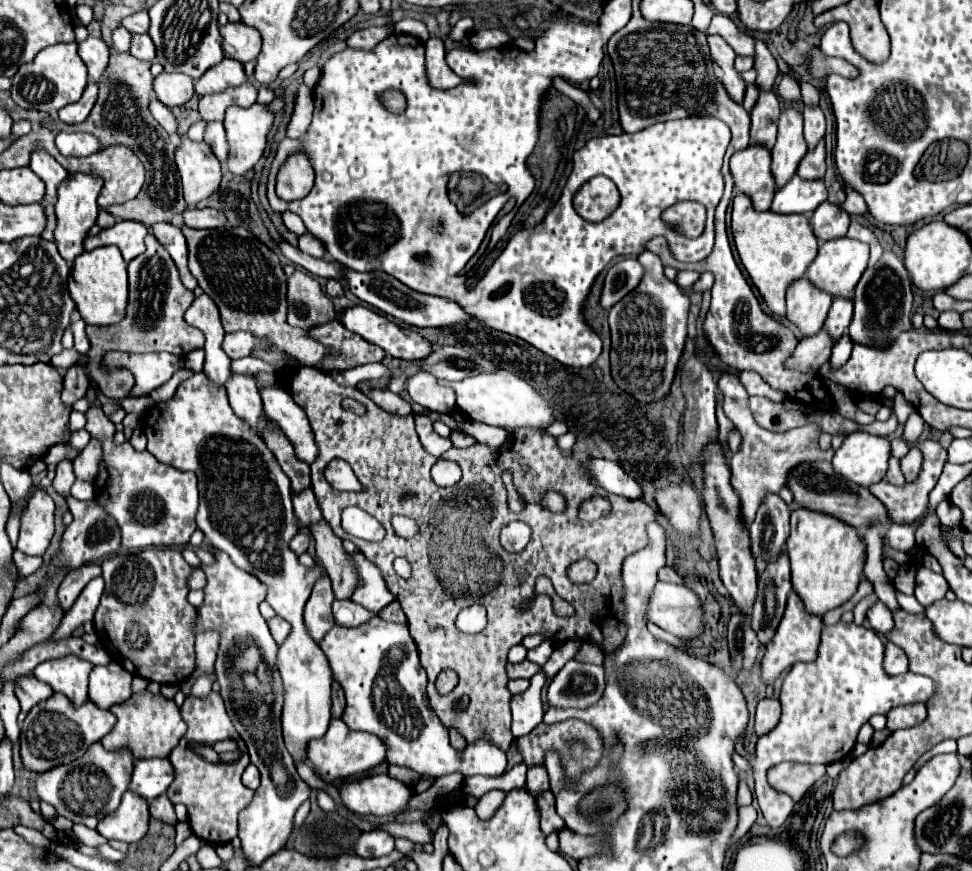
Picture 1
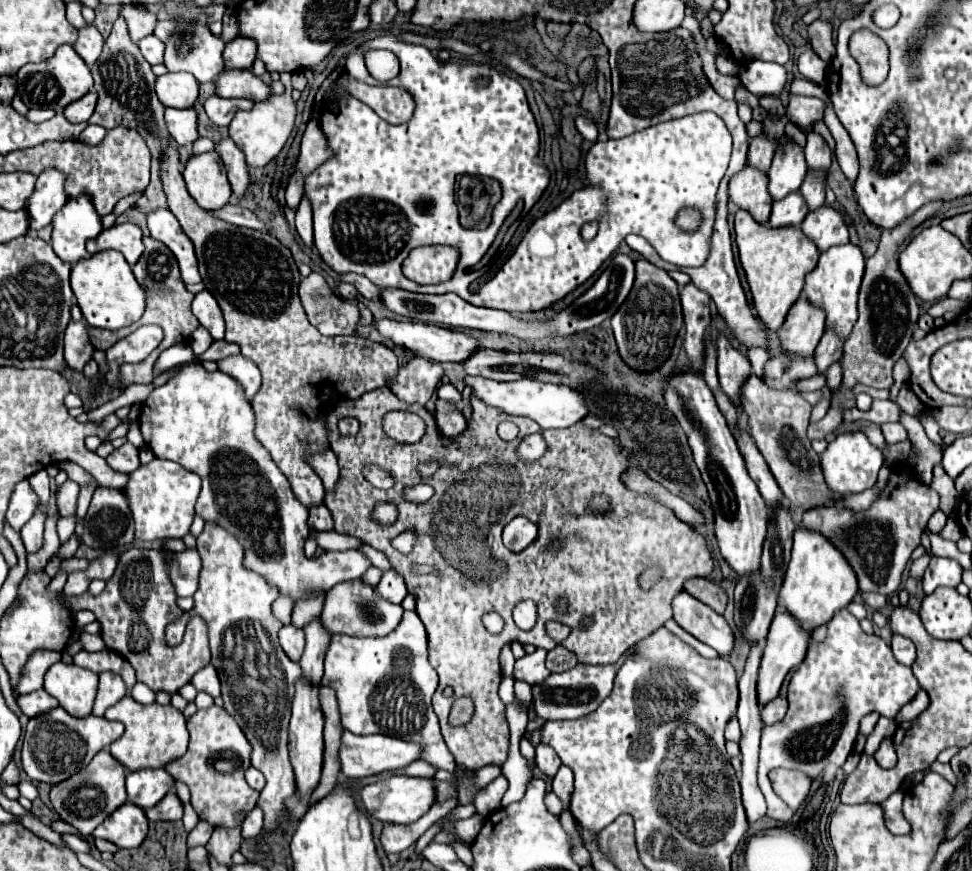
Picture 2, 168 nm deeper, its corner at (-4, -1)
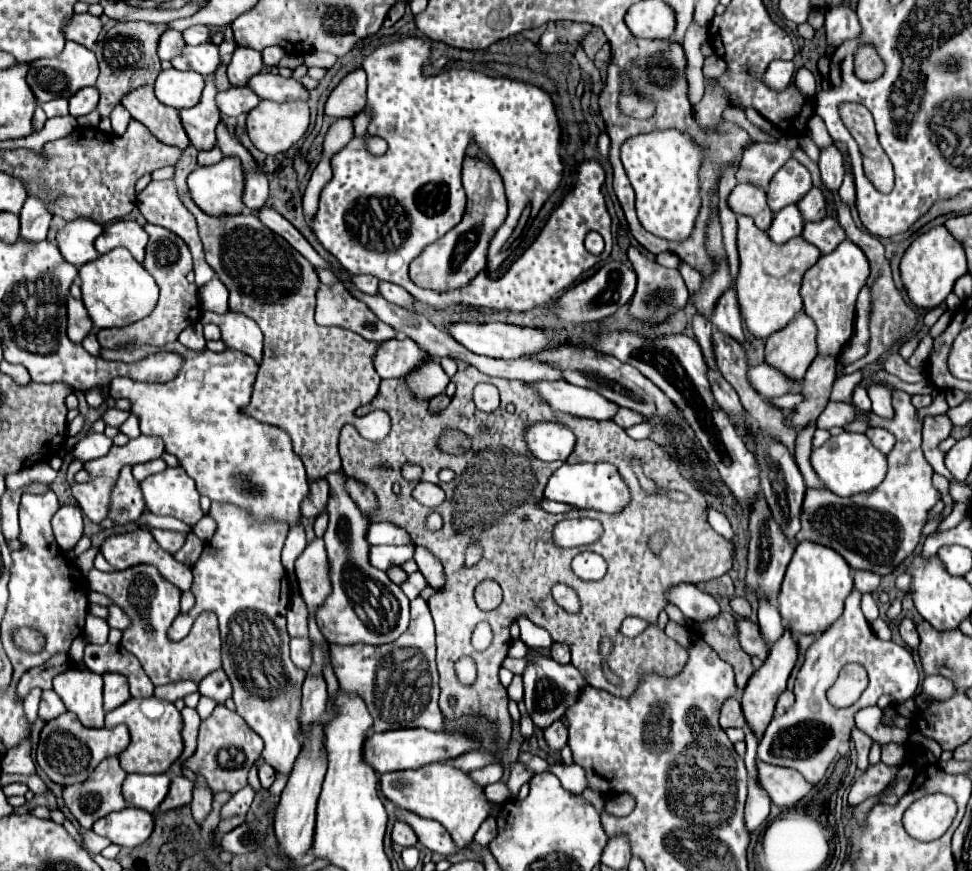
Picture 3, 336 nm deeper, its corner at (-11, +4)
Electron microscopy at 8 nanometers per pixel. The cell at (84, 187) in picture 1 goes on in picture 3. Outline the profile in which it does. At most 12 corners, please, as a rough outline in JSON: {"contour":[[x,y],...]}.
{"contour":[[73,219],[57,231],[57,247],[81,267],[99,257],[93,241],[103,225]]}

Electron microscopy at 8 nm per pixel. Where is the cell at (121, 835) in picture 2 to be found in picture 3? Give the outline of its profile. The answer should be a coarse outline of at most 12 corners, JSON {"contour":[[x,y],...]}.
{"contour":[[125,807],[99,819],[93,831],[135,847],[151,835],[153,815]]}

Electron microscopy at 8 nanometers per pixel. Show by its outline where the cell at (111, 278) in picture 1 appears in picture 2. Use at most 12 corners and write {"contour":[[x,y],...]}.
{"contour":[[116,250],[72,266],[72,292],[94,328],[134,324],[146,294]]}

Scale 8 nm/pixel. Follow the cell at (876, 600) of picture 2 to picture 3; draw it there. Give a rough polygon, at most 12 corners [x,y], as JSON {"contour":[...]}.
{"contour":[[855,571],[855,589],[875,593],[881,583],[879,575]]}

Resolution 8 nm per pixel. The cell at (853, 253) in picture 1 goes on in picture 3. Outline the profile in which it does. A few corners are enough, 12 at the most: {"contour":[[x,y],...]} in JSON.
{"contour":[[849,239],[807,269],[803,311],[819,353],[851,339],[857,293],[869,277]]}

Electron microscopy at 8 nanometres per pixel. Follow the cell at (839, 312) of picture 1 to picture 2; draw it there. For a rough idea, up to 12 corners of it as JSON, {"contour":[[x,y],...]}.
{"contour":[[826,330],[814,352],[818,374],[840,358],[842,344]]}

